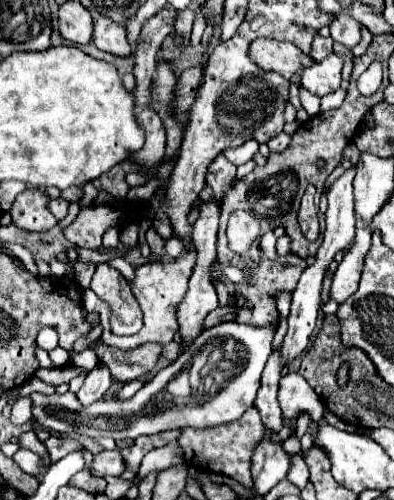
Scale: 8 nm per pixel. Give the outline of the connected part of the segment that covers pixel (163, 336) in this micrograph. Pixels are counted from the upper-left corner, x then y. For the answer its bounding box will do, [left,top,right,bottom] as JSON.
[83,247,197,351]

